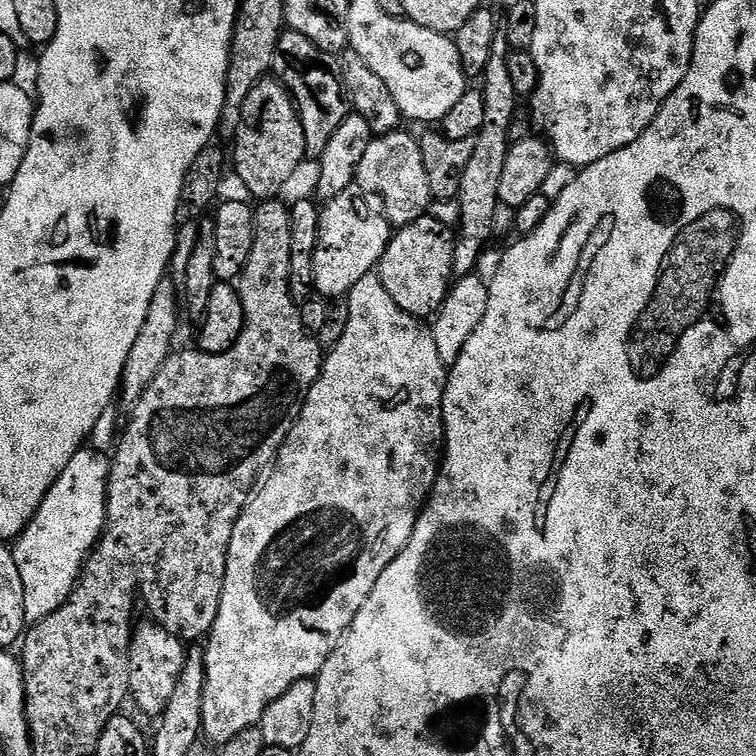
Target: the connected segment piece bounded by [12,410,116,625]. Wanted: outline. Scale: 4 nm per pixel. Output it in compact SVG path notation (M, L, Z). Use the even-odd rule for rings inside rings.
M109 410L98 418L90 437L91 446L85 446L70 458L70 466L62 470L58 482L50 486L42 506L26 526L26 530L15 541L12 557L22 574L22 590L26 606L26 621L34 625L42 618L54 614L70 598L84 570L88 553L100 541L104 523L108 517L108 473L110 460L95 452L92 447L111 449L114 444L112 432L116 428L115 411Z

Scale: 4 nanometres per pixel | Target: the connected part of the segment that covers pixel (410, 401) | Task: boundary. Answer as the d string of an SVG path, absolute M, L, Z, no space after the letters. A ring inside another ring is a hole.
M376 272L366 274L366 278L359 280L349 290L346 303L346 334L342 334L342 342L334 345L325 355L324 369L320 371L319 378L314 382L302 406L302 414L296 419L295 426L280 448L276 463L244 507L244 513L234 526L234 538L230 538L222 602L218 618L206 637L208 648L203 649L206 686L202 698L202 732L216 746L230 742L247 728L257 727L267 708L277 702L278 698L282 698L296 682L319 676L322 666L326 666L326 658L334 654L341 638L348 633L349 626L362 610L366 598L370 598L378 578L382 578L382 570L386 570L386 566L390 566L390 562L394 562L394 558L398 558L398 554L402 554L402 550L410 542L414 526L428 497L432 495L437 476L440 475L444 450L444 383L448 381L449 369L442 362L442 354L438 354L438 342L434 342L431 327L421 317L411 316L409 312L402 310L402 306L398 306L398 302L390 296L390 290L386 290Z

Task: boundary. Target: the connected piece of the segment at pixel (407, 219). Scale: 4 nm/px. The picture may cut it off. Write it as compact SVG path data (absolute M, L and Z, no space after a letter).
M397 130L377 135L366 146L366 155L356 167L355 187L366 190L370 196L380 201L388 223L403 226L414 222L429 211L434 197L430 190L430 178L426 162L422 158L420 141L414 135Z

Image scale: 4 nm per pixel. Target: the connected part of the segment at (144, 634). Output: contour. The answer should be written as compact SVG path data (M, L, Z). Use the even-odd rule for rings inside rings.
M160 623L135 625L132 633L132 649L130 650L130 682L128 691L131 703L136 703L148 716L159 718L170 706L170 698L174 698L174 690L178 680L182 678L182 668L186 655L185 641L179 636L170 634Z

